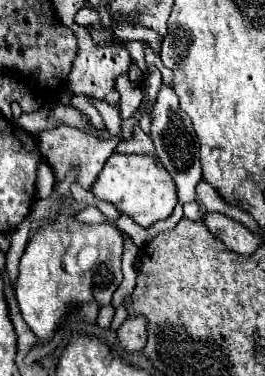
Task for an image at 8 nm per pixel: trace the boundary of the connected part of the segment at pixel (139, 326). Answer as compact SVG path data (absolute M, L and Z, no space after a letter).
M142 316L128 318L118 330L118 342L126 352L140 352L146 344L146 320Z

